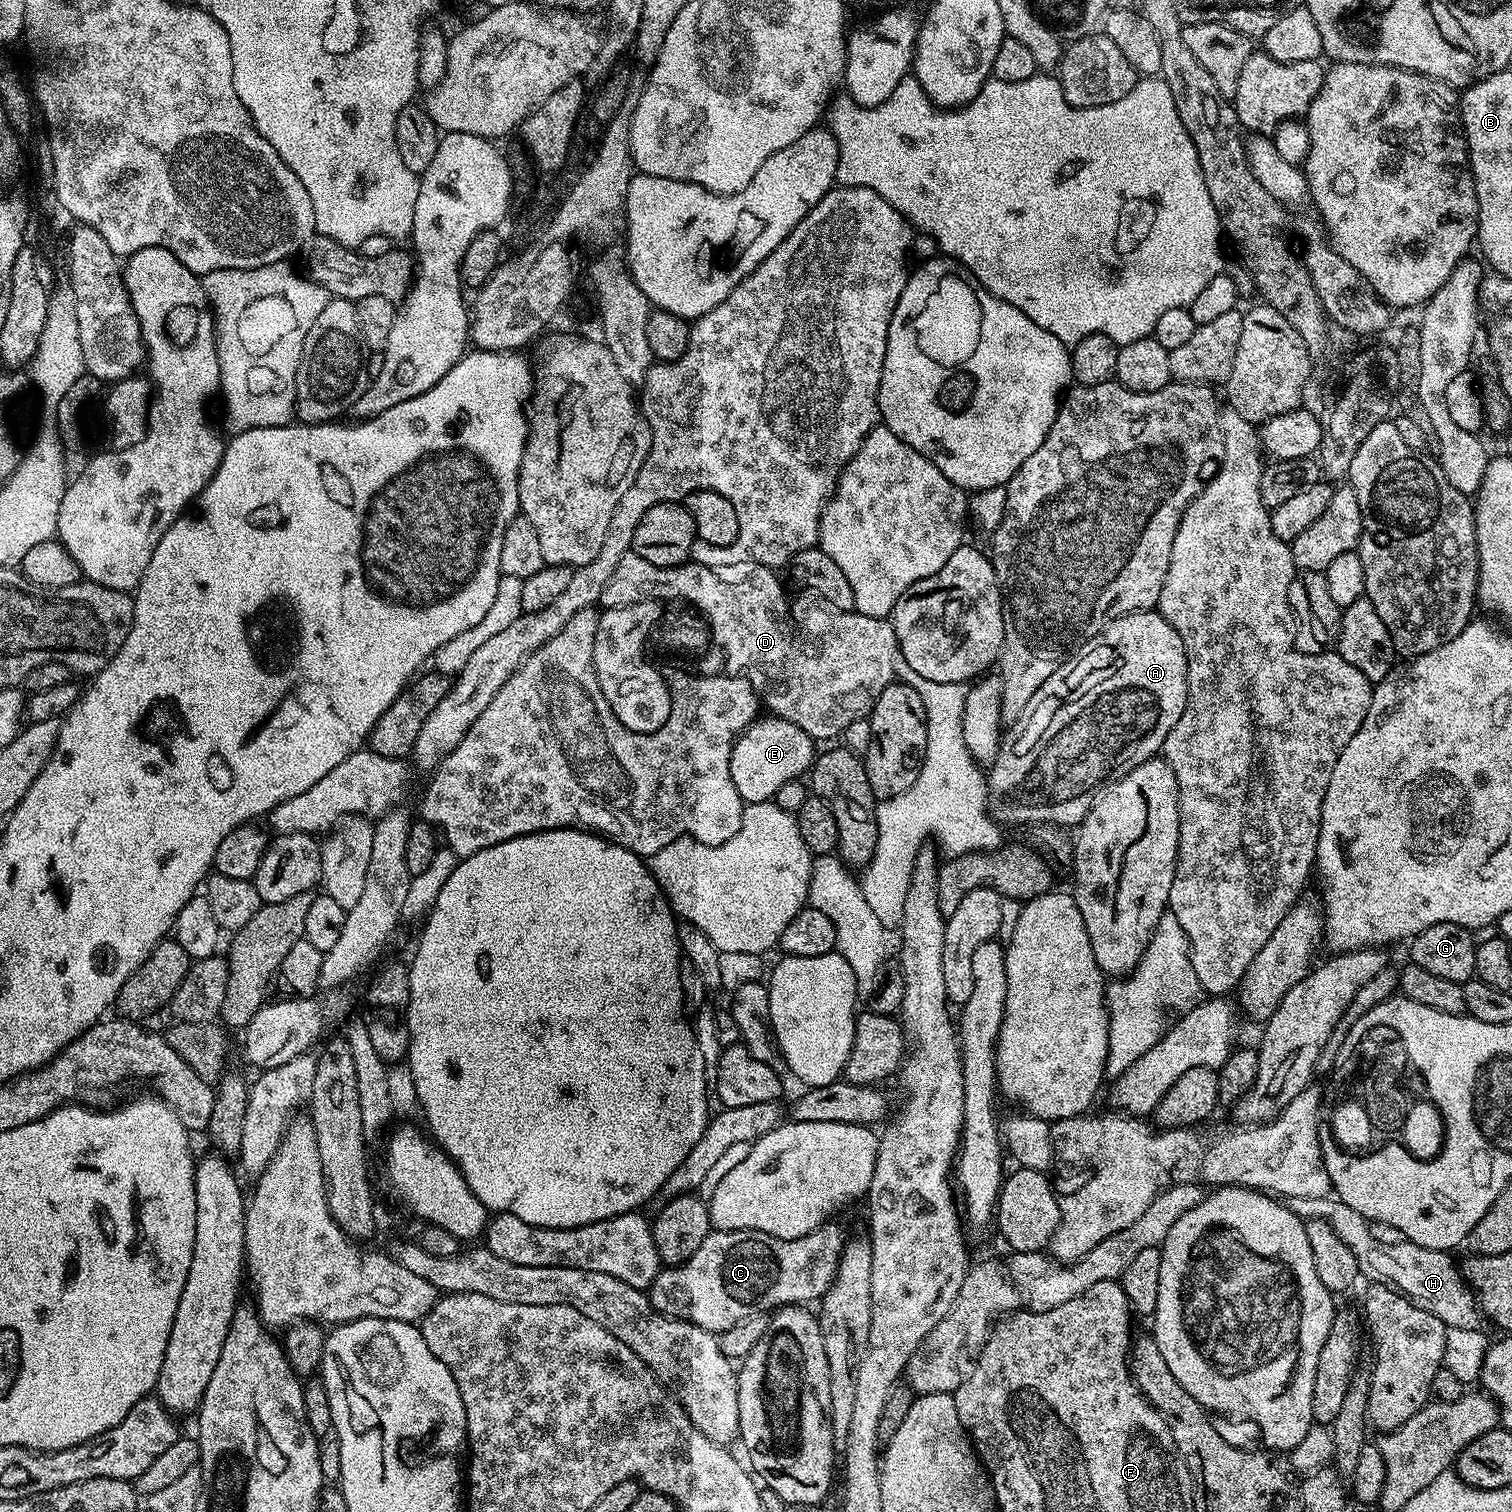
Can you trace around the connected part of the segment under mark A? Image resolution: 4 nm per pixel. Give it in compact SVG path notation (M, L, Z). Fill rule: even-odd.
M1156 610L1150 612L1131 612L1129 616L1117 616L1109 619L1108 623L1104 625L1104 628L1093 640L1085 640L1084 643L1080 645L1075 655L1068 659L1062 666L1058 666L1058 670L1054 670L1054 674L1050 674L1050 678L1046 678L1046 682L1042 682L1042 686L1038 686L1038 694L1034 694L1034 698L1030 698L1029 704L1026 705L1026 710L1022 710L1022 714L1018 719L1003 733L998 754L986 772L988 785L988 814L1001 826L1007 826L1007 824L1040 824L1036 826L1060 826L1056 824L1079 825L1080 821L1084 820L1086 814L1092 809L1092 803L1094 803L1099 793L1103 792L1109 784L1116 783L1117 780L1120 780L1126 774L1130 774L1130 772L1138 766L1142 766L1142 762L1153 759L1153 757L1163 749L1164 743L1166 742L1166 734L1170 734L1170 730L1174 730L1174 722L1178 722L1178 718L1182 718L1182 710L1186 710L1187 701L1188 659L1186 658L1186 650L1182 646L1182 638L1178 638L1178 630L1174 630L1174 626L1170 626L1170 622L1166 622L1166 618L1160 615L1159 611Z

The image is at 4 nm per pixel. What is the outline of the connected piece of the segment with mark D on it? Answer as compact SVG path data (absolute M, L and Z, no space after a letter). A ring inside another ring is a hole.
M630 550L622 558L622 562L618 562L610 582L606 582L606 590L602 590L598 601L599 607L604 610L628 607L647 600L671 602L682 594L686 594L687 600L696 600L696 604L700 604L700 608L704 608L704 612L712 616L716 636L720 644L724 644L730 676L741 676L746 682L750 682L761 705L771 715L786 722L794 722L794 726L802 726L802 730L806 730L806 734L810 734L817 742L828 740L831 736L839 737L849 724L867 717L878 694L882 694L882 690L893 683L894 660L898 649L891 619L879 620L871 616L868 620L848 620L848 624L852 624L852 644L824 644L824 652L811 652L809 649L806 651L809 655L808 664L798 664L792 636L788 632L788 616L784 616L784 600L789 597L789 593L780 585L780 580L776 577L779 575L760 574L764 576L752 576L749 580L723 580L716 573L719 571L715 567L707 563L692 563L679 564L673 568L654 566L654 562L646 562L646 558Z

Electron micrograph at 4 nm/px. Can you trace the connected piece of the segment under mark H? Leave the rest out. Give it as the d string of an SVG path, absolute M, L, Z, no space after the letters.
M1331 1195L1322 1198L1294 1198L1290 1201L1293 1212L1298 1213L1305 1221L1322 1218L1330 1222L1334 1234L1354 1250L1354 1258L1358 1258L1361 1277L1365 1281L1377 1284L1391 1284L1397 1292L1430 1314L1434 1314L1442 1321L1445 1329L1477 1330L1481 1327L1482 1313L1476 1302L1476 1294L1468 1287L1458 1264L1447 1252L1430 1250L1426 1246L1411 1244L1409 1240L1398 1242L1398 1246L1386 1246L1377 1242L1370 1235L1369 1221L1358 1214L1358 1210L1350 1210L1346 1202L1337 1200Z

